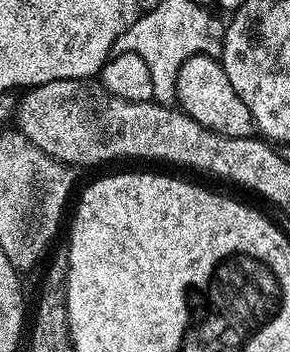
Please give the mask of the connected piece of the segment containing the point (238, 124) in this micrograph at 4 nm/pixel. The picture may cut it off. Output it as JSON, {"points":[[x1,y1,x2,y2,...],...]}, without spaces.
{"points":[[206,53,192,55,180,67,174,92,177,108,187,113,196,123,200,123,213,133,225,137,255,136,252,111,248,111,244,99,236,95,228,75,224,75,224,67,218,57,209,57]]}

